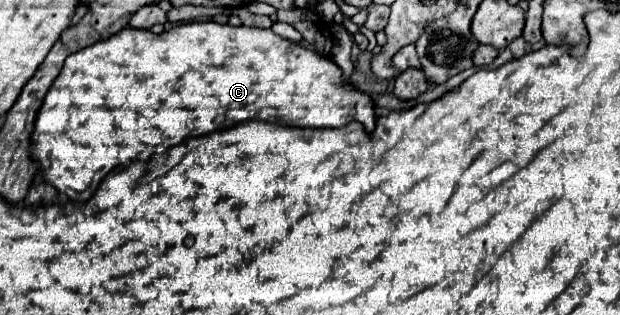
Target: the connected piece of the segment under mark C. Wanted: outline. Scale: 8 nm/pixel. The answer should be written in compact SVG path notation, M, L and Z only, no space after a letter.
M189 22L189 24L179 24L163 34L153 34L151 30L135 30L135 28L125 28L119 34L111 36L109 40L101 40L93 46L87 46L75 54L71 54L65 60L65 66L61 70L61 74L55 78L53 86L49 88L45 102L37 114L35 120L35 132L31 136L31 154L35 160L39 160L41 168L39 172L43 174L45 182L49 182L57 192L63 192L69 200L73 202L87 202L91 198L91 194L95 192L95 186L99 186L99 180L103 180L103 176L107 176L113 168L119 166L119 162L123 160L137 160L147 164L151 154L159 156L163 154L163 150L169 150L177 144L183 144L187 138L191 136L205 136L213 130L225 130L231 128L239 122L245 120L263 120L263 122L277 122L277 124L285 124L285 126L301 127L301 128L338 128L349 124L351 120L357 120L365 126L367 134L371 134L375 130L375 112L373 112L373 98L369 94L363 94L357 90L357 86L349 80L349 84L343 78L341 68L327 56L319 56L317 52L313 52L311 48L307 48L305 44L299 42L291 42L285 40L281 36L277 36L273 30L263 30L263 28L247 28L247 26L219 26L217 22Z

